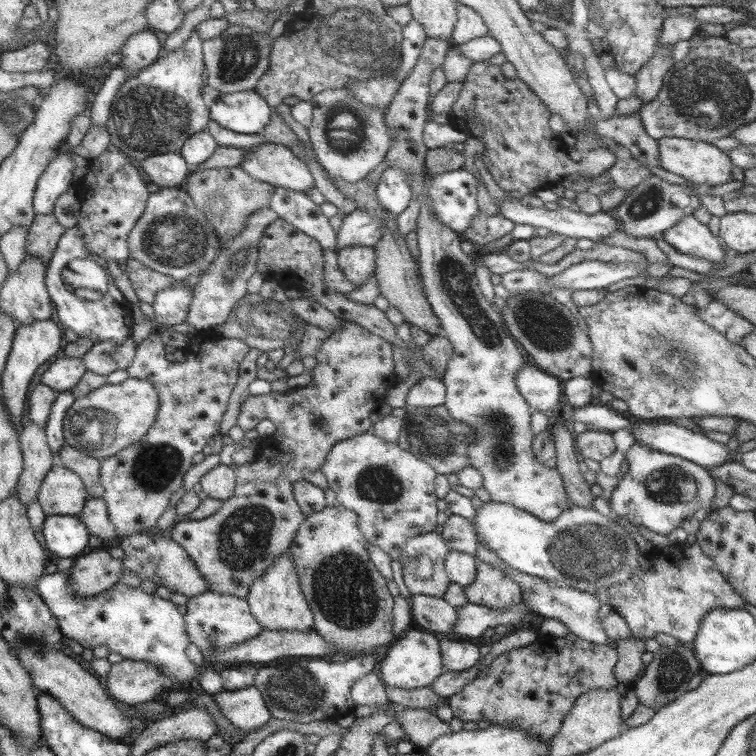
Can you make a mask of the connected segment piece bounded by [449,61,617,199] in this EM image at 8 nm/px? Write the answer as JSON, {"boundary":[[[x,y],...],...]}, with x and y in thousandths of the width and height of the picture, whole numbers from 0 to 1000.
{"boundary":[[[640,81],[623,87],[594,151],[595,165],[602,172],[640,189],[640,198],[630,205],[635,206],[653,241],[681,263],[729,249],[757,230],[794,238],[816,213],[810,197],[804,196],[783,196],[766,214],[754,212],[746,198],[741,201],[741,185],[733,180],[734,172],[725,167],[728,144],[720,132],[700,112],[687,104],[671,104],[663,89]]]}

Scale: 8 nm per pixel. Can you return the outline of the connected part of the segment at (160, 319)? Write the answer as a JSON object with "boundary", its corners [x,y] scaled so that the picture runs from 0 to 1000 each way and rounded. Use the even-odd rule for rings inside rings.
{"boundary":[[[235,376],[209,385],[201,402],[205,435],[243,427],[251,410],[254,390],[254,384]]]}

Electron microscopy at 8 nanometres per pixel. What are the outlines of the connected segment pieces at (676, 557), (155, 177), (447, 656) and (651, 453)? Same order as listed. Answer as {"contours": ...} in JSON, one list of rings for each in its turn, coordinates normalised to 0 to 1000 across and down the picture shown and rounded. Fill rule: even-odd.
{"contours":[[[[922,718],[892,720],[881,728],[866,725],[857,754],[841,755],[828,771],[804,778],[810,808],[831,824],[836,843],[852,847],[866,839],[886,839],[897,849],[914,854],[929,817],[944,804],[984,806],[987,795],[970,782],[946,743]]],[[[238,201],[201,205],[185,216],[198,241],[217,250],[237,245],[254,226]]],[[[585,844],[587,878],[594,888],[608,889],[624,884],[636,873],[634,856],[623,849]]],[[[841,583],[831,594],[827,607],[832,620],[810,651],[807,673],[811,680],[854,697],[876,708],[885,708],[901,698],[905,685],[915,683],[921,675],[942,675],[947,657],[944,631],[935,620],[905,604],[892,603],[860,593]]]]}

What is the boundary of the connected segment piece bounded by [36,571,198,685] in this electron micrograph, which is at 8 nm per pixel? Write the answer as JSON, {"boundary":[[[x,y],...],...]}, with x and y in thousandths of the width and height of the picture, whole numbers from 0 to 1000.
{"boundary":[[[91,755],[56,762],[48,782],[75,819],[87,847],[101,847],[120,858],[143,853],[147,862],[156,862],[164,872],[210,880],[222,894],[235,899],[237,906],[254,902],[262,892],[262,881],[251,876],[246,865],[251,852],[246,821],[228,796],[214,794],[206,783],[196,784],[187,776],[153,771],[127,788],[99,788]]]}

